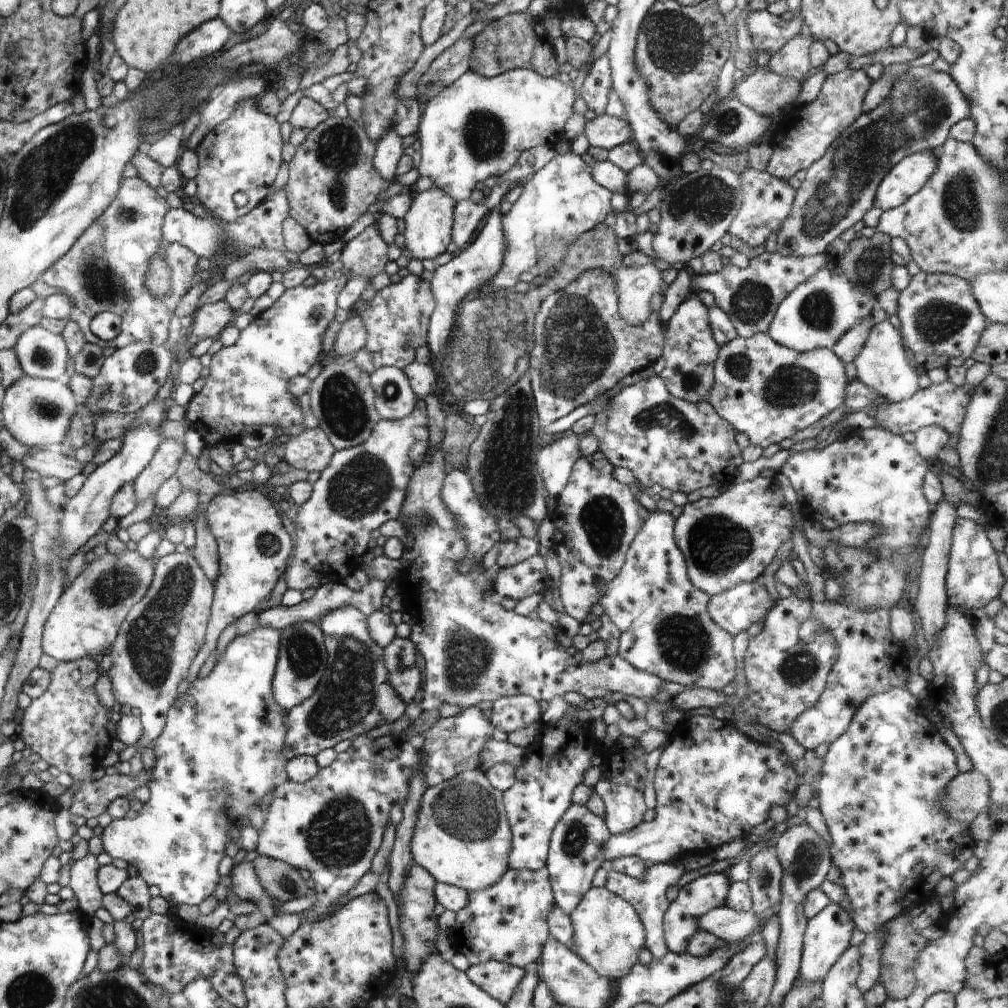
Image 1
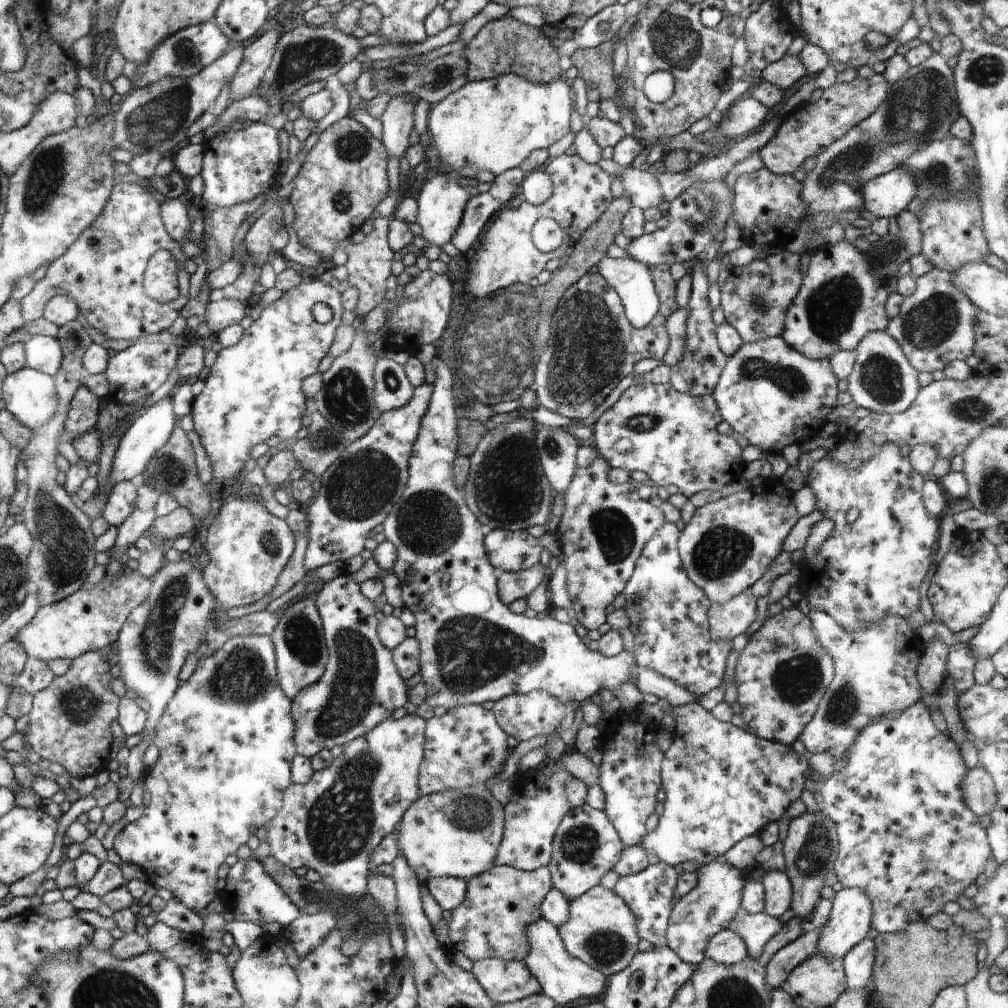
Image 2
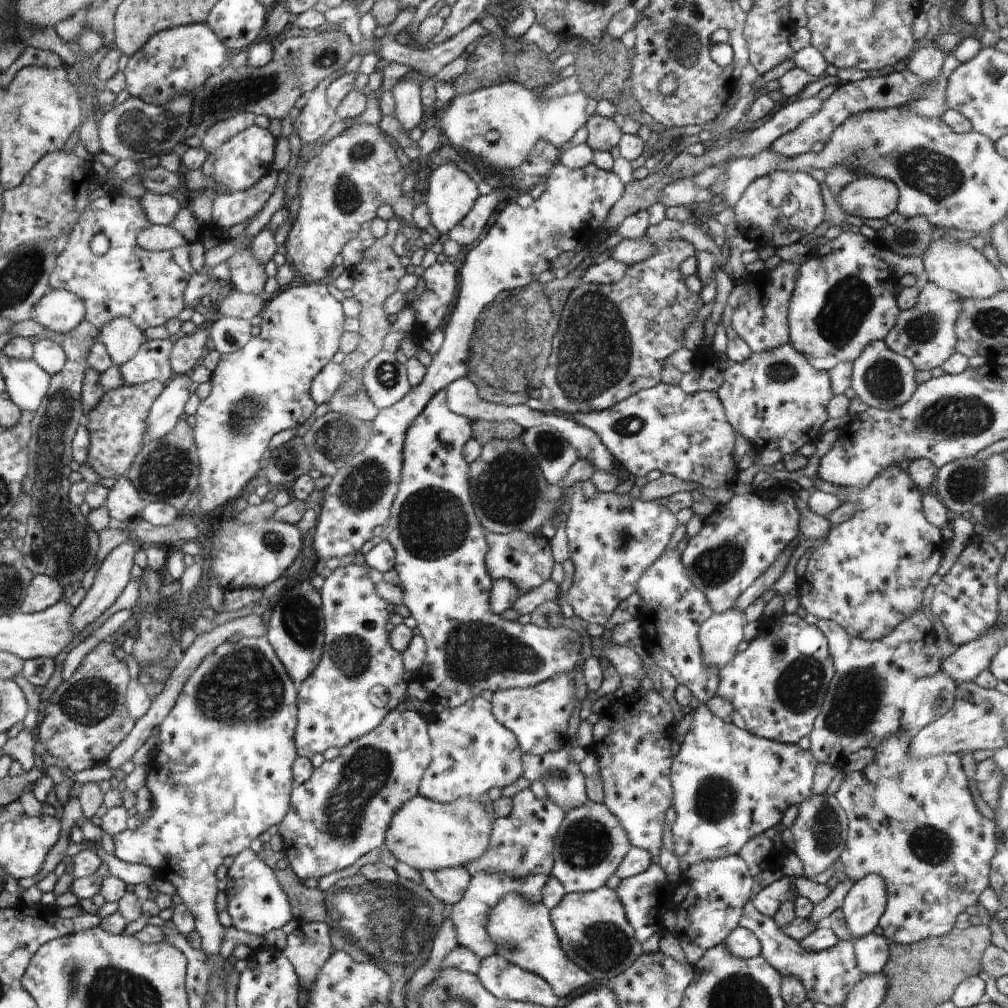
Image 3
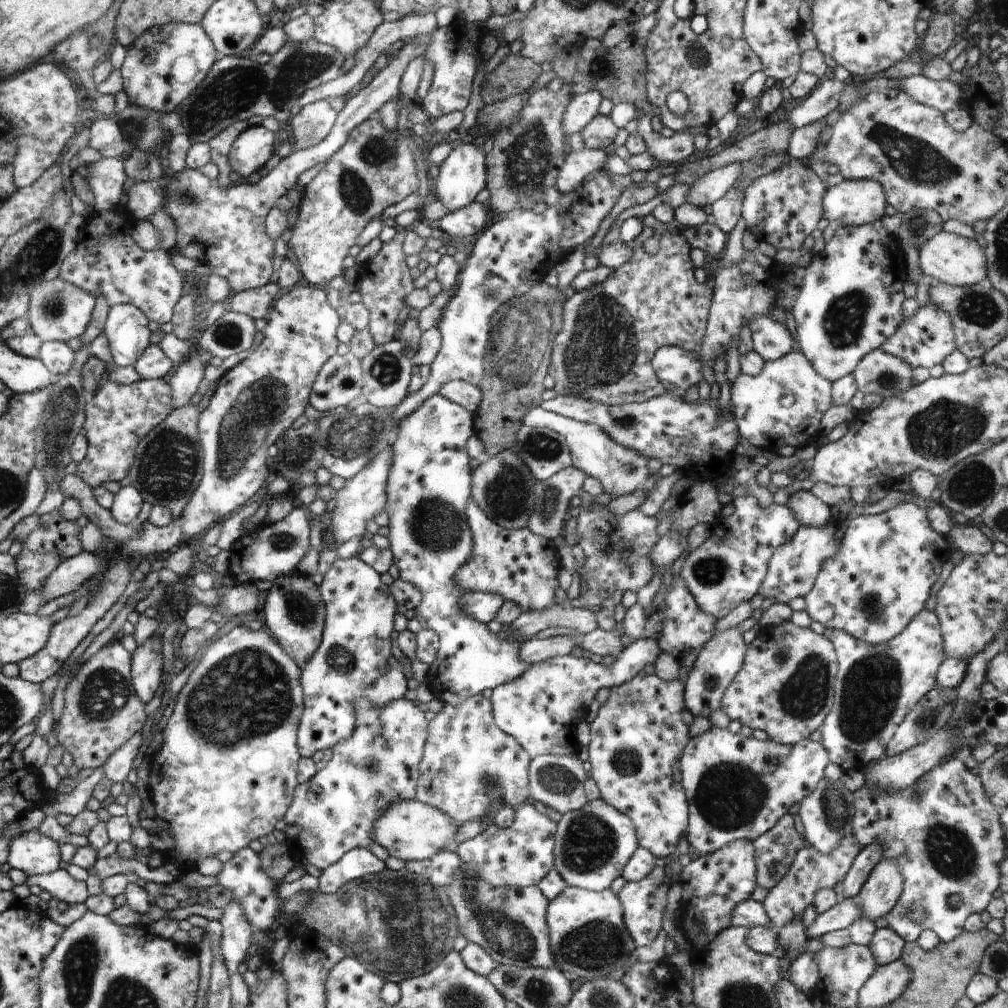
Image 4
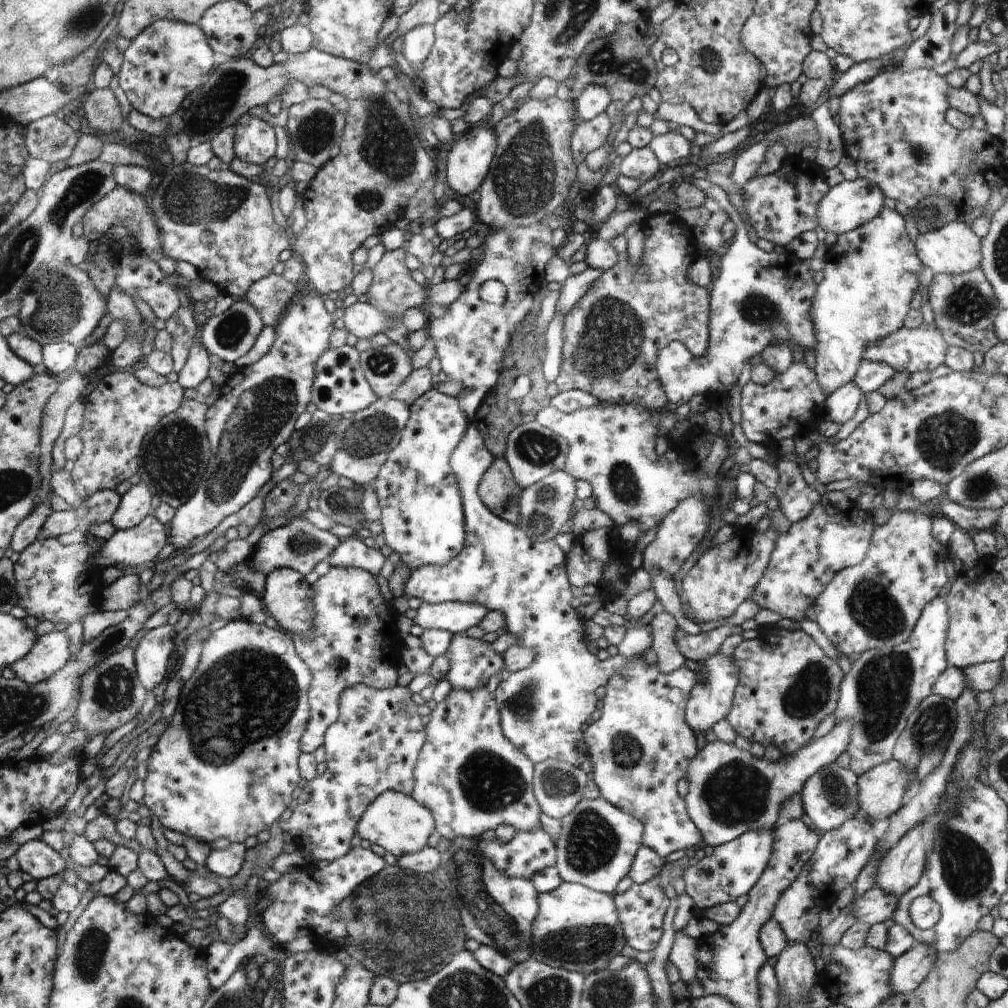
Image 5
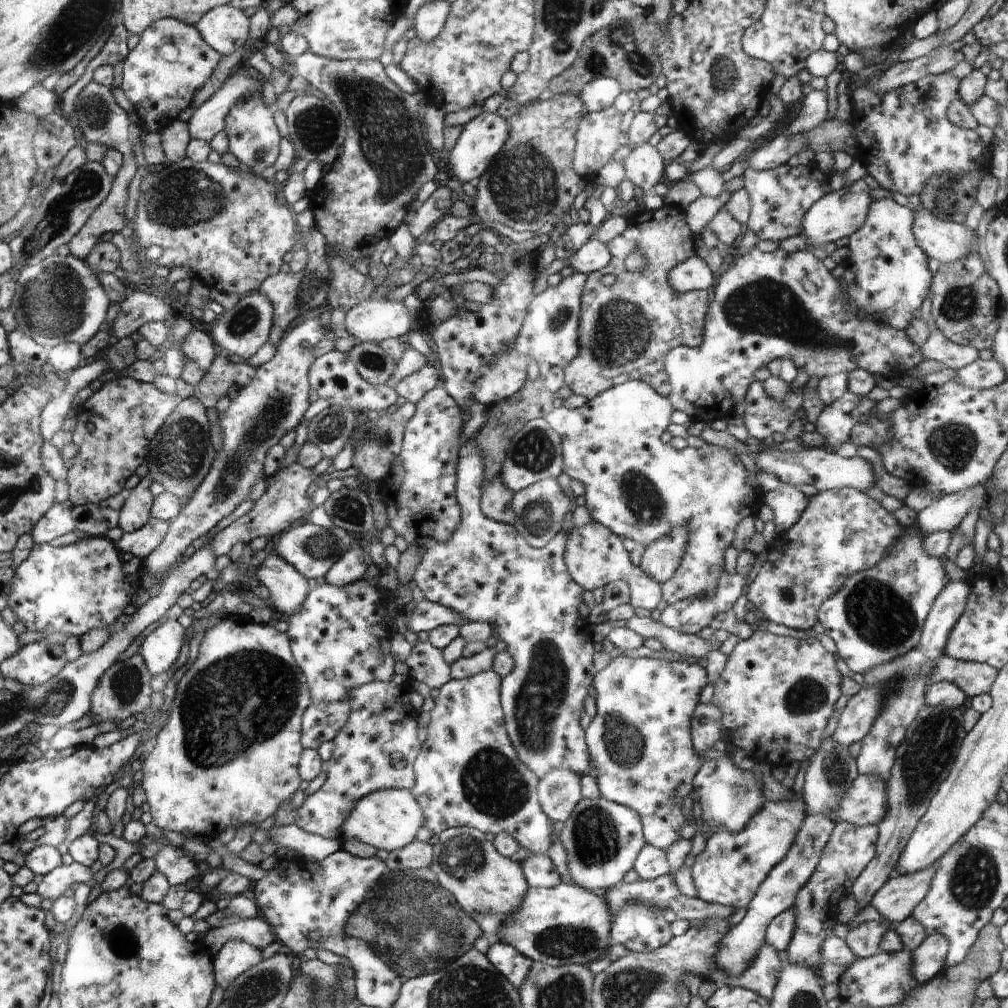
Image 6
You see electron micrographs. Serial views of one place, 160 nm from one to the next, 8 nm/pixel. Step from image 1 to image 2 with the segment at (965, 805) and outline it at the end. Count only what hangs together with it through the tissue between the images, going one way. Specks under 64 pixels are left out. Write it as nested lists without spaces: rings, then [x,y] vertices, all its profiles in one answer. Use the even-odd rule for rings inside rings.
[[[982,766],[969,769],[961,784],[966,806],[979,817],[990,814],[997,801],[997,794],[992,777]]]

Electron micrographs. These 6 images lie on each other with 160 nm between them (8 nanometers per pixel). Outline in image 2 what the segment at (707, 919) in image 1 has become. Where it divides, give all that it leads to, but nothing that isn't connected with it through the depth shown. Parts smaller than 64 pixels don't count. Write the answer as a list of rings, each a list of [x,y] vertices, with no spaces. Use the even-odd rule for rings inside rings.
[[[740,908],[730,928],[744,939],[749,954],[759,957],[765,944],[782,930],[783,924],[782,921],[764,912],[753,915]]]

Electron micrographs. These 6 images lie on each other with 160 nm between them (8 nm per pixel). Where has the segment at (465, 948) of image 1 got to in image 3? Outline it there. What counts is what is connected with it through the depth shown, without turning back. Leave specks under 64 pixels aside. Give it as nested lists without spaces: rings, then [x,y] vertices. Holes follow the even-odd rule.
[[[483,873],[471,875],[470,884],[464,891],[463,897],[454,903],[450,915],[453,924],[456,924],[457,941],[460,945],[470,949],[477,957],[483,959],[493,954],[493,944],[485,929],[485,922],[489,910],[498,904],[498,901],[510,893],[518,893],[527,898],[527,901],[542,900],[542,889],[549,879],[546,875],[526,875],[524,878],[510,877],[506,873]]]

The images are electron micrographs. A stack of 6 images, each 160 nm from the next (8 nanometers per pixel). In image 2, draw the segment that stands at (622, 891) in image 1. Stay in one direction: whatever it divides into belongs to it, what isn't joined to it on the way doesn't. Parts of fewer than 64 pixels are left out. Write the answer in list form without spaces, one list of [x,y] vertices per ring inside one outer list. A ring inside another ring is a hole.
[[[659,861],[648,865],[641,873],[619,877],[613,891],[624,900],[630,910],[636,915],[637,933],[644,940],[648,940],[652,947],[666,947],[666,931],[671,913],[671,899],[679,874],[672,865]]]

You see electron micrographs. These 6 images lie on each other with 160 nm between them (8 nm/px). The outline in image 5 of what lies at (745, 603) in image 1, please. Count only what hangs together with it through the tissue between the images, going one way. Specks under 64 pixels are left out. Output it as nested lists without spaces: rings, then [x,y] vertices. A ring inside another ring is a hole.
[[[722,652],[714,654],[712,658],[700,662],[703,670],[695,672],[698,676],[694,688],[690,690],[690,696],[686,702],[684,710],[686,724],[695,734],[705,734],[706,730],[712,729],[712,726],[718,720],[726,719],[730,708],[732,707],[733,695],[738,686],[738,668],[734,666],[733,658],[728,658]]]

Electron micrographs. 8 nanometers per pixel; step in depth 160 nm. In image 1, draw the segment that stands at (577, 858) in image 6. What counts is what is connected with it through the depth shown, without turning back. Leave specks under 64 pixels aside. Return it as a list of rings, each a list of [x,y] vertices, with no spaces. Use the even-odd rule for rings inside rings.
[[[574,803],[568,807],[554,827],[545,867],[549,872],[555,904],[567,915],[578,906],[584,894],[593,886],[592,881],[597,870],[608,865],[603,847],[610,835],[612,834],[604,818],[588,810],[586,805]]]

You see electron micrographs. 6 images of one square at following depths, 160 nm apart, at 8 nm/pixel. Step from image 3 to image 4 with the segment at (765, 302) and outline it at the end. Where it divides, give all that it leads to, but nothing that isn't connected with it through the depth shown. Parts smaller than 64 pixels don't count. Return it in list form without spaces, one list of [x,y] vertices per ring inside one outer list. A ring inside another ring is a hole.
[[[768,316],[753,317],[748,326],[752,331],[754,351],[765,361],[777,361],[796,349],[789,330]]]

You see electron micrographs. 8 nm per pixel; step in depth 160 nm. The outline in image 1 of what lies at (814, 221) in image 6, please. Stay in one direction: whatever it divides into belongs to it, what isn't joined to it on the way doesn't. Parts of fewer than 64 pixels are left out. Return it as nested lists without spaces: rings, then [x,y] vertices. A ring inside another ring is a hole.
[[[926,151],[904,157],[882,179],[876,191],[876,206],[883,211],[895,209],[916,194],[934,174],[938,158]]]

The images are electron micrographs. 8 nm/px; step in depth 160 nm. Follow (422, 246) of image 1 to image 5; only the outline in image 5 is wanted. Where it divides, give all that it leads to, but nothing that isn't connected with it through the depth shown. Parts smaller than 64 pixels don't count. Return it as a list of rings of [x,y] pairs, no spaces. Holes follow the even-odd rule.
[[[493,123],[472,128],[451,147],[446,160],[446,184],[461,196],[468,196],[482,186],[494,159],[497,138]]]

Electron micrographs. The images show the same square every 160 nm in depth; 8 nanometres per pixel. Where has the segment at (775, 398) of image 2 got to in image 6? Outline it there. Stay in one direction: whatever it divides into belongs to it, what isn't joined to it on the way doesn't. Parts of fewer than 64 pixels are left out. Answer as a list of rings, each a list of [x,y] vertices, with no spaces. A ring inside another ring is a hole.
[[[753,381],[746,392],[744,425],[750,437],[758,442],[770,440],[773,434],[785,433],[804,402],[804,391],[791,391],[786,402],[776,402],[762,388],[761,382]]]

